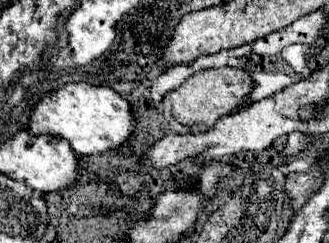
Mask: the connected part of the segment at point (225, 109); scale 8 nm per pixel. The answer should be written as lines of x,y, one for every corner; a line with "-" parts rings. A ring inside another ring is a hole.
225,66
189,76
181,86
167,92
165,98
171,102
171,116
175,122
183,126
193,126
193,124
213,126
217,118
231,114
239,104
243,104
245,98
251,94
251,90
253,90
253,80
247,70
235,70

